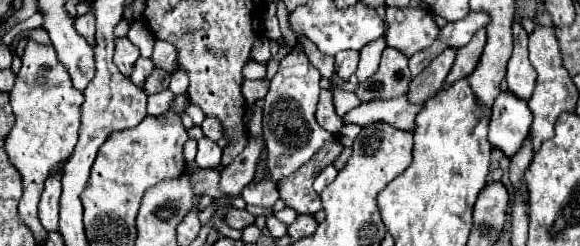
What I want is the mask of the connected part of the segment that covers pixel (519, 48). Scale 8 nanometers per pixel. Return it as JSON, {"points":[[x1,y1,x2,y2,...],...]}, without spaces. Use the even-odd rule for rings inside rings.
{"points":[[515,22,513,24,513,54,509,58,509,64,507,64,507,84,509,84,509,90,513,90,513,94,517,94,519,98,531,98,531,92,533,92,533,86,535,86,535,70,529,62,529,54,527,54,527,40,529,40,529,34,525,32,525,28]]}

